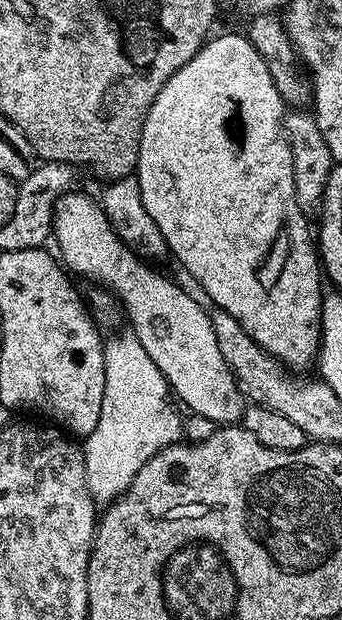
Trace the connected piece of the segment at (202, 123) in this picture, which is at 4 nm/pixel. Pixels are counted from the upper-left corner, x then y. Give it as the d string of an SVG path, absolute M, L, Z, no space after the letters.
M243 32L224 33L221 37L213 36L205 40L199 51L158 91L154 103L144 120L140 154L136 160L134 176L141 187L142 206L146 207L150 219L158 225L167 245L167 252L176 256L176 261L200 284L200 289L213 302L215 308L226 311L242 323L242 331L250 335L271 357L279 359L281 365L293 370L304 371L308 364L317 360L320 351L320 308L324 302L325 290L320 290L322 266L314 244L314 233L308 230L309 218L298 207L298 199L294 191L294 163L290 155L288 140L284 138L284 115L286 103L280 98L278 87L274 87L274 79L258 51Z

